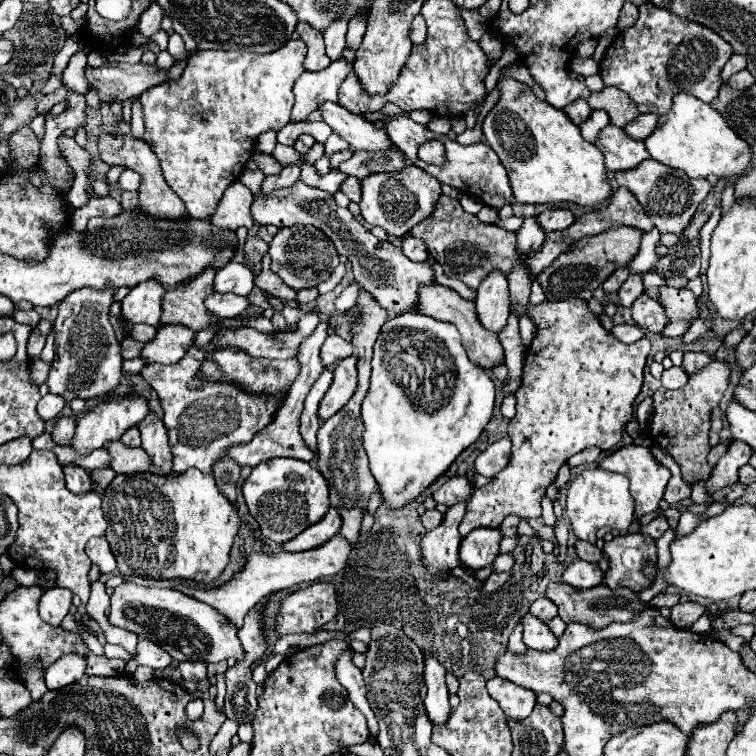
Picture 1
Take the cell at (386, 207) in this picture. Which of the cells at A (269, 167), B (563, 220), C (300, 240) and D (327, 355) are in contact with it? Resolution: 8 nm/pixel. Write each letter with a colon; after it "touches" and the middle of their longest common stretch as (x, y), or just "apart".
A: apart
B: apart
C: apart
D: apart

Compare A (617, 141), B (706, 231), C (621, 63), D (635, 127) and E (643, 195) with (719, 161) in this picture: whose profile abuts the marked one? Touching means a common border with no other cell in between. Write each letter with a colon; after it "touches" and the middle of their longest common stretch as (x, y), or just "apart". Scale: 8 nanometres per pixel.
A: touches (646, 148)
B: apart
C: touches (687, 93)
D: touches (653, 130)
E: touches (676, 168)

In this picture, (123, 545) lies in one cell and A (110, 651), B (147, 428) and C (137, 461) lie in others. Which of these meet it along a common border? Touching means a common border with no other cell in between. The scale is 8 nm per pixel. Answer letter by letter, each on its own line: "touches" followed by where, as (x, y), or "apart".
A: apart
B: touches (162, 474)
C: touches (134, 474)

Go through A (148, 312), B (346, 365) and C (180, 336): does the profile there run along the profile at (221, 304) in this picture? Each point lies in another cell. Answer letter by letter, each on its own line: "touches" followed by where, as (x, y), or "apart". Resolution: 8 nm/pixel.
A: apart
B: apart
C: apart

